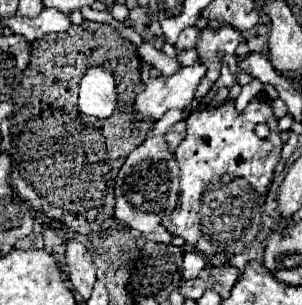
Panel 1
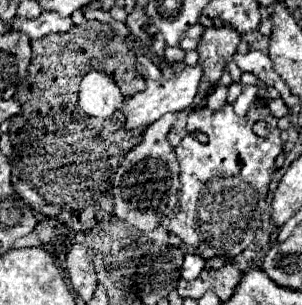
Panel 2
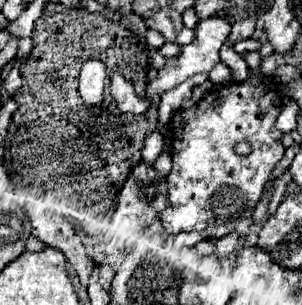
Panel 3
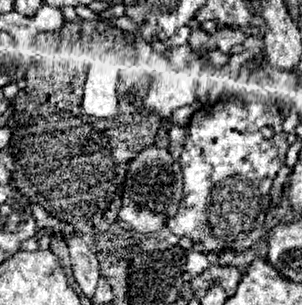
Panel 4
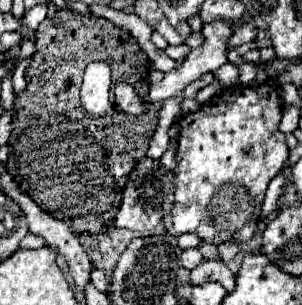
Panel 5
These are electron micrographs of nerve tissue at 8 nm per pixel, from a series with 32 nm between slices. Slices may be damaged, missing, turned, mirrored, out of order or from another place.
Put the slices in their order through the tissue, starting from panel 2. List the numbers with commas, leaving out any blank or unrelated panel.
2, 1, 4, 5, 3

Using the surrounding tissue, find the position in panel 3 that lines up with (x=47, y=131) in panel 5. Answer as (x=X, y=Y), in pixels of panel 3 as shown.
(x=42, y=129)

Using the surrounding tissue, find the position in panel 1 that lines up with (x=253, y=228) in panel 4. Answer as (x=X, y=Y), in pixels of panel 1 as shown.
(x=249, y=227)

